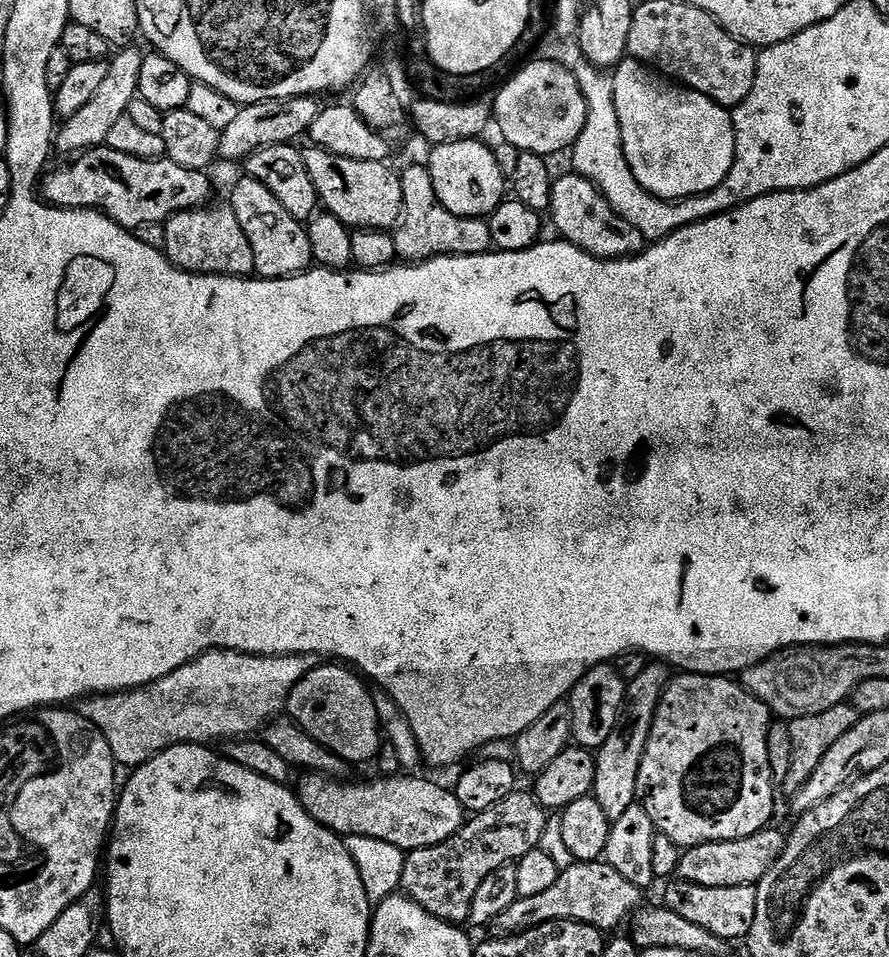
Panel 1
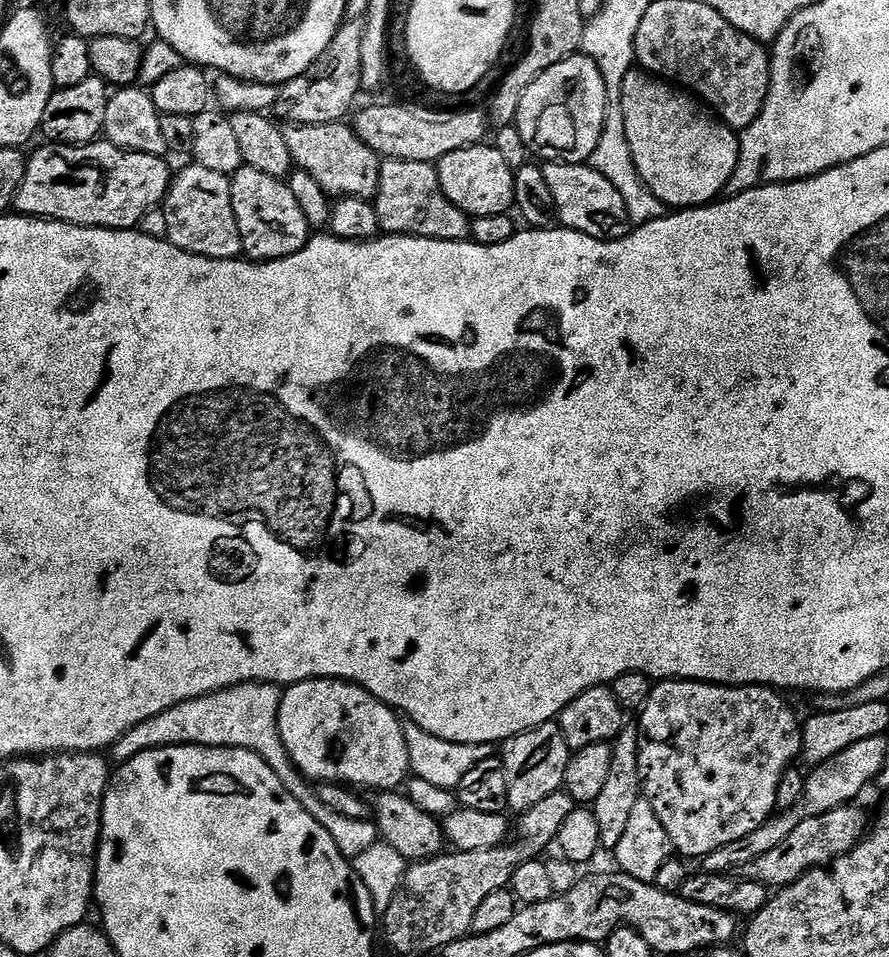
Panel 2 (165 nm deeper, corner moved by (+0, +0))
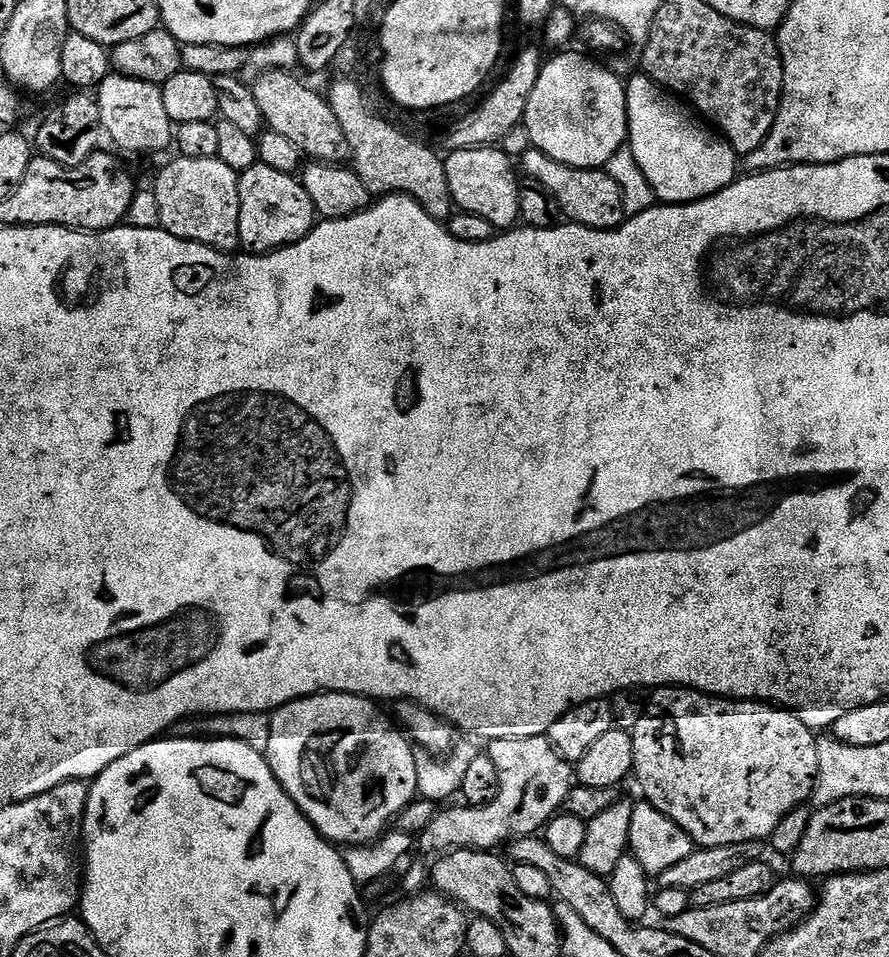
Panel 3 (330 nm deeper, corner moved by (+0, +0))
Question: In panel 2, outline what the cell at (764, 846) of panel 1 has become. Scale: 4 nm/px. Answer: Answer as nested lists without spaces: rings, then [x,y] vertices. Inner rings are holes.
[[[855,803],[844,804],[838,810],[830,810],[826,814],[806,818],[806,822],[801,822],[785,838],[782,846],[774,846],[774,850],[762,854],[762,858],[754,858],[754,862],[746,862],[742,870],[743,879],[758,882],[769,890],[779,890],[805,876],[811,868],[825,867],[838,857],[844,856],[866,835],[864,812],[856,807]]]

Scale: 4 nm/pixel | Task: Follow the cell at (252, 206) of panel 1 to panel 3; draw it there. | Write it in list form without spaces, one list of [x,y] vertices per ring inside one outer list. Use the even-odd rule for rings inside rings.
[[[256,163],[239,173],[240,177],[240,248],[248,254],[267,254],[306,238],[318,217],[310,194],[295,175],[274,170],[274,166]]]

